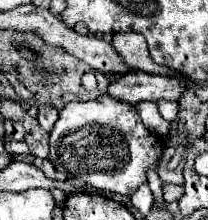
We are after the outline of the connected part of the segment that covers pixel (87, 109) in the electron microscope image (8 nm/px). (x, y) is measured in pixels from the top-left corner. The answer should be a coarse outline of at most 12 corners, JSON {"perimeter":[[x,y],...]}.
{"perimeter":[[72,101],[50,133],[58,179],[130,197],[162,137],[134,105]]}

